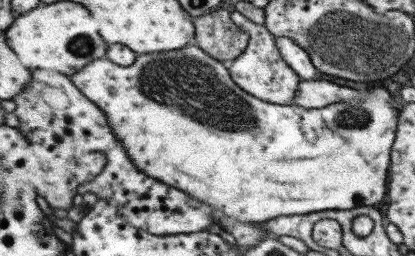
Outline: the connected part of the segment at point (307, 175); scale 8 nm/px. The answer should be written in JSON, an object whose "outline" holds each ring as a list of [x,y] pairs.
{"outline":[[[187,45],[179,50],[170,50],[140,54],[132,65],[124,67],[115,64],[109,58],[97,59],[87,64],[81,71],[74,74],[71,80],[79,90],[92,100],[106,114],[108,123],[117,139],[126,148],[130,159],[136,167],[149,176],[175,186],[179,190],[190,194],[193,198],[214,206],[216,210],[222,210],[226,216],[236,218],[241,222],[253,222],[262,224],[277,219],[278,216],[306,215],[312,212],[326,210],[342,211],[359,208],[359,206],[371,206],[381,202],[387,196],[387,180],[390,180],[389,166],[391,166],[391,150],[395,144],[397,124],[399,124],[399,112],[395,110],[393,102],[396,97],[391,96],[389,90],[380,87],[372,87],[360,91],[364,99],[349,99],[348,101],[330,104],[325,108],[303,108],[299,105],[273,104],[250,92],[243,90],[233,79],[228,63],[218,61],[209,56],[199,45]]]}

